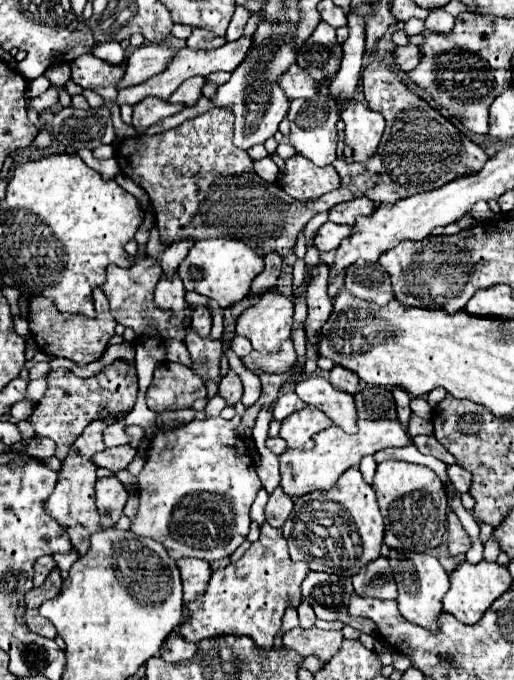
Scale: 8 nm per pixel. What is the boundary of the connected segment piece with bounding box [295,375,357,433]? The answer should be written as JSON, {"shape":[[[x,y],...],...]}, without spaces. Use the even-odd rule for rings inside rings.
{"shape":[[[303,375],[301,381],[295,385],[295,393],[301,401],[321,409],[327,417],[331,417],[333,423],[345,433],[357,431],[357,411],[353,395],[335,389],[325,377]]]}

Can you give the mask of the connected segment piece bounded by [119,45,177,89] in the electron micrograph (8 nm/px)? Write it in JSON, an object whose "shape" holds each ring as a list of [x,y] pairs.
{"shape":[[[143,45],[131,53],[127,59],[127,69],[123,79],[119,81],[119,89],[139,85],[159,71],[167,67],[167,63],[175,57],[177,49],[165,47],[165,45]]]}

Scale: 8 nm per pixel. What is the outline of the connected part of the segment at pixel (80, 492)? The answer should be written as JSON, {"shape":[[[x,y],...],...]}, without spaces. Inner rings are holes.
{"shape":[[[99,419],[95,423],[91,423],[91,427],[87,427],[79,439],[73,443],[73,447],[67,455],[67,459],[63,461],[63,469],[59,471],[59,483],[56,484],[53,495],[47,499],[45,503],[45,511],[69,533],[73,547],[79,551],[79,555],[85,555],[89,551],[89,539],[95,531],[101,531],[101,523],[99,523],[99,513],[95,507],[95,471],[97,465],[93,463],[93,455],[105,449],[103,443],[103,427],[107,427],[107,423],[115,423],[119,419]]]}

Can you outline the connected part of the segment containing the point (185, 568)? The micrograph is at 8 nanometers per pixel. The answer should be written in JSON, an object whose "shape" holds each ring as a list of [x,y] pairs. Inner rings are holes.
{"shape":[[[179,559],[177,567],[183,579],[183,603],[185,603],[183,619],[187,619],[187,603],[191,603],[193,599],[205,593],[209,577],[211,577],[211,565],[199,559]]]}

